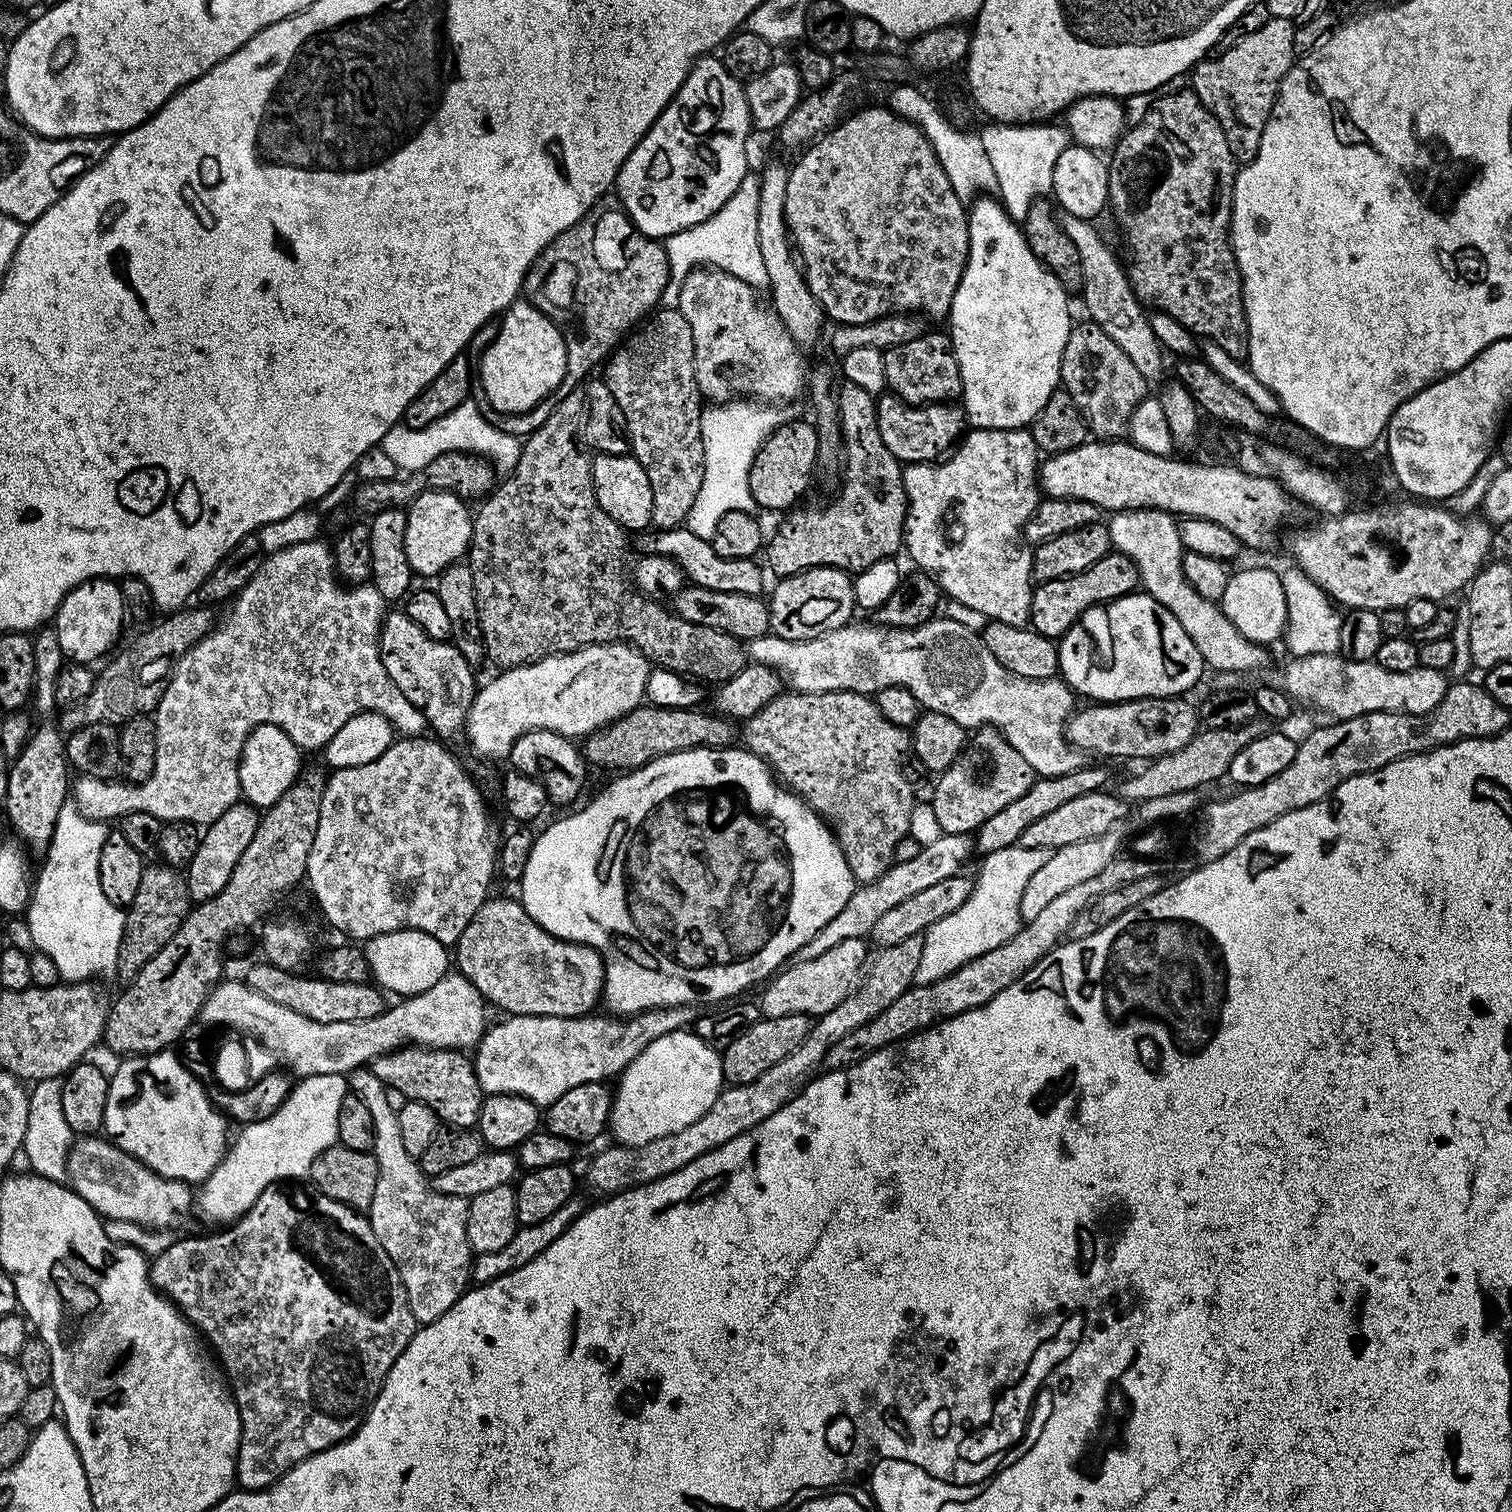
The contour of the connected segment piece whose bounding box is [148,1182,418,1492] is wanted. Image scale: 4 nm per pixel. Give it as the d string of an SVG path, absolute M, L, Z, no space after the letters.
M279 1182L269 1185L268 1188L262 1190L257 1201L250 1206L248 1212L245 1212L245 1214L235 1222L221 1227L221 1232L216 1232L213 1236L200 1236L197 1240L173 1239L168 1249L163 1250L163 1252L157 1256L151 1257L148 1270L148 1276L151 1278L152 1284L155 1286L157 1292L159 1292L161 1296L166 1297L167 1300L172 1301L178 1311L202 1333L203 1339L210 1345L211 1351L214 1353L215 1359L218 1361L226 1377L226 1383L231 1391L232 1397L236 1399L238 1414L240 1415L240 1449L236 1455L236 1484L245 1492L258 1492L261 1488L270 1487L270 1485L276 1483L277 1480L283 1478L294 1465L301 1464L304 1460L309 1460L314 1454L325 1452L327 1448L341 1444L343 1440L347 1440L348 1437L354 1435L357 1428L360 1427L362 1417L367 1413L368 1409L372 1407L373 1402L376 1401L376 1395L379 1394L380 1387L384 1384L384 1379L390 1370L390 1366L398 1358L398 1354L402 1354L402 1350L410 1342L410 1338L416 1333L418 1327L414 1314L408 1305L408 1295L404 1289L404 1283L400 1281L400 1276L396 1273L396 1267L390 1262L386 1250L382 1250L382 1246L378 1242L378 1238L372 1229L372 1221L368 1219L367 1215L361 1214L357 1209L348 1208L342 1202L338 1202L334 1198L330 1198L326 1194L316 1191L316 1189L311 1186L305 1186L305 1188L303 1188L302 1184L303 1183L300 1182Z

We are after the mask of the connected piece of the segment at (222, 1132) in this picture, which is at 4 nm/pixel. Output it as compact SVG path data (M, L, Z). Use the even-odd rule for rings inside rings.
M161 1050L148 1055L129 1055L127 1058L121 1059L120 1065L116 1068L116 1073L111 1073L108 1082L108 1093L106 1094L106 1114L104 1115L103 1135L111 1140L113 1144L123 1150L126 1154L130 1154L138 1162L142 1162L150 1170L154 1170L162 1178L167 1180L180 1180L183 1184L189 1186L199 1185L205 1181L209 1174L218 1166L225 1155L226 1149L230 1144L230 1135L228 1136L229 1121L223 1112L212 1103L212 1097L209 1089L204 1089L205 1085L196 1077L190 1069L185 1066L183 1059L179 1055L176 1056L172 1050Z

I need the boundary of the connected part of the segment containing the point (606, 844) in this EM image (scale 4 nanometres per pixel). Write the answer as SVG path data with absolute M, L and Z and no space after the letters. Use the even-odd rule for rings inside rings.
M743 746L691 748L685 752L666 754L617 777L581 812L572 812L554 821L544 833L536 836L530 850L530 862L526 862L526 874L518 881L518 900L538 926L559 940L594 947L604 957L602 1000L604 1004L608 1003L609 1013L627 1018L651 1008L673 1008L679 1004L720 1006L739 997L736 996L739 992L767 981L785 967L795 957L796 951L806 946L806 942L810 942L810 938L814 938L814 934L818 934L818 930L822 930L822 926L826 926L826 922L830 922L830 918L846 906L850 894L858 887L832 829L795 792L777 781L762 758Z

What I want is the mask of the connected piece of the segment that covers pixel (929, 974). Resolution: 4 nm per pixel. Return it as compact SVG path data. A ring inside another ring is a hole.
M1019 846L987 853L983 857L980 877L975 877L970 898L966 898L954 914L946 914L946 918L934 922L934 926L923 933L922 962L918 962L916 983L938 982L938 978L946 978L946 974L1010 939L1022 927L1020 903L1026 882L1030 882L1030 877L1043 866L1049 854L1047 848L1026 850Z

